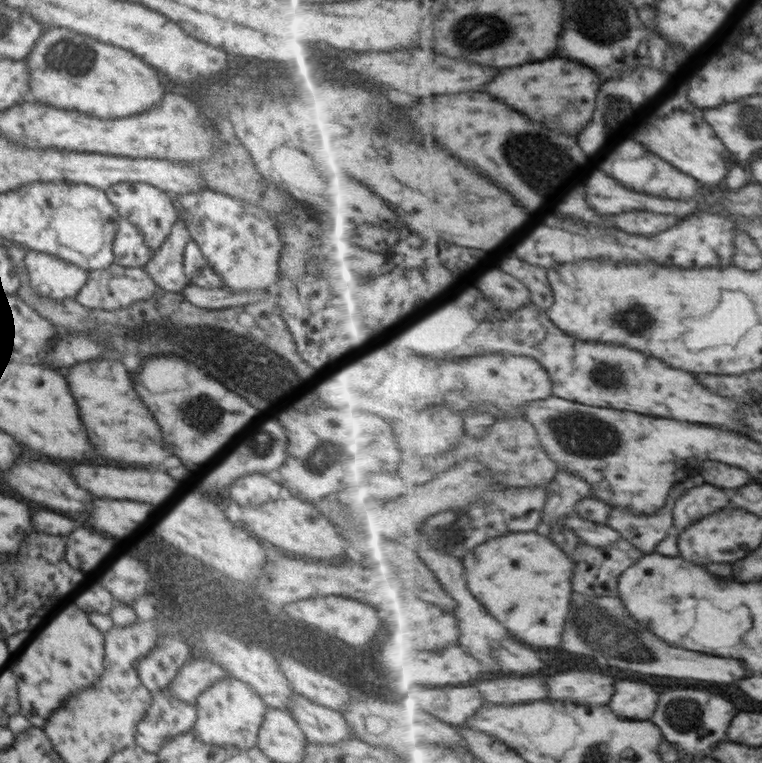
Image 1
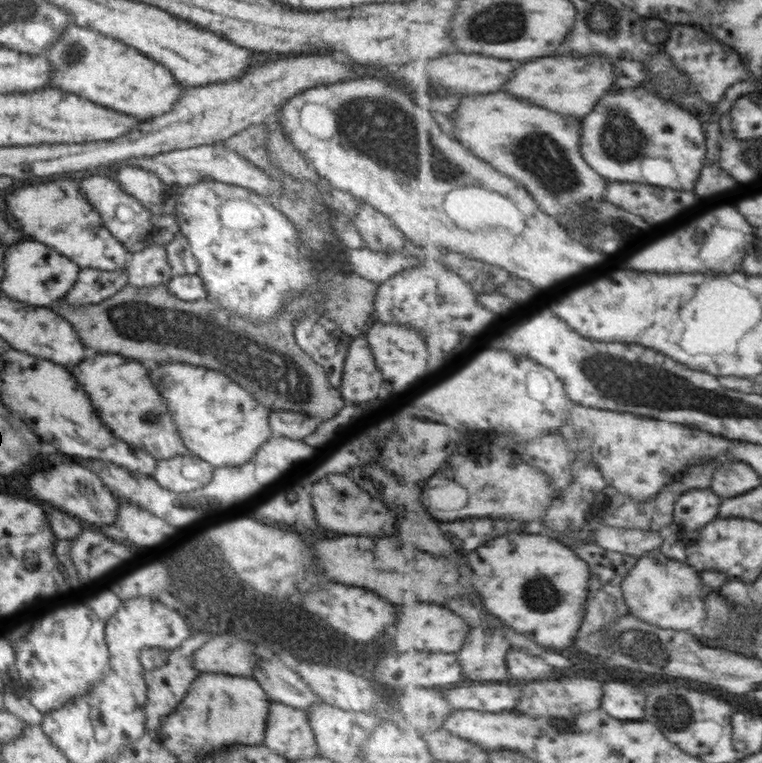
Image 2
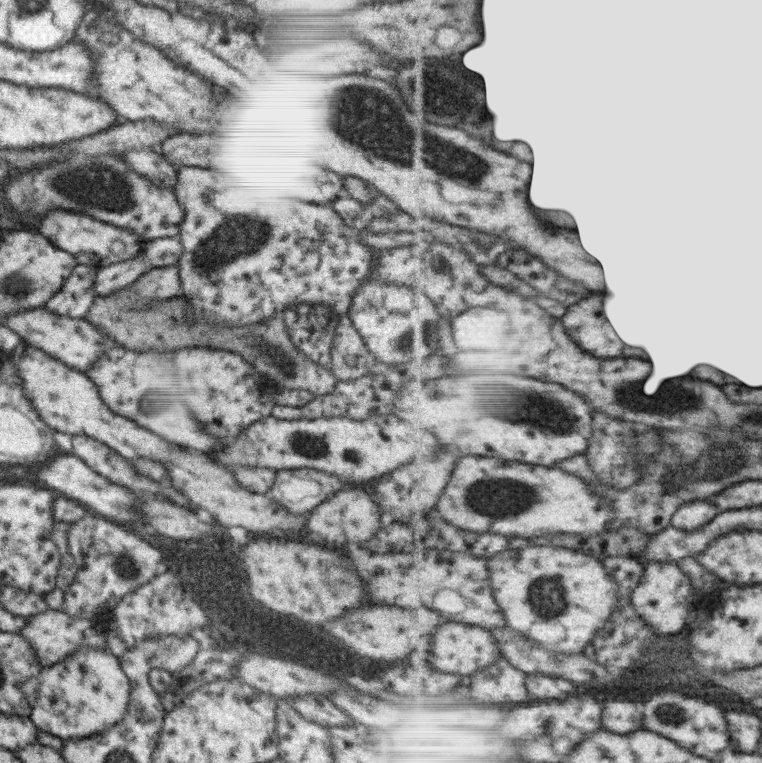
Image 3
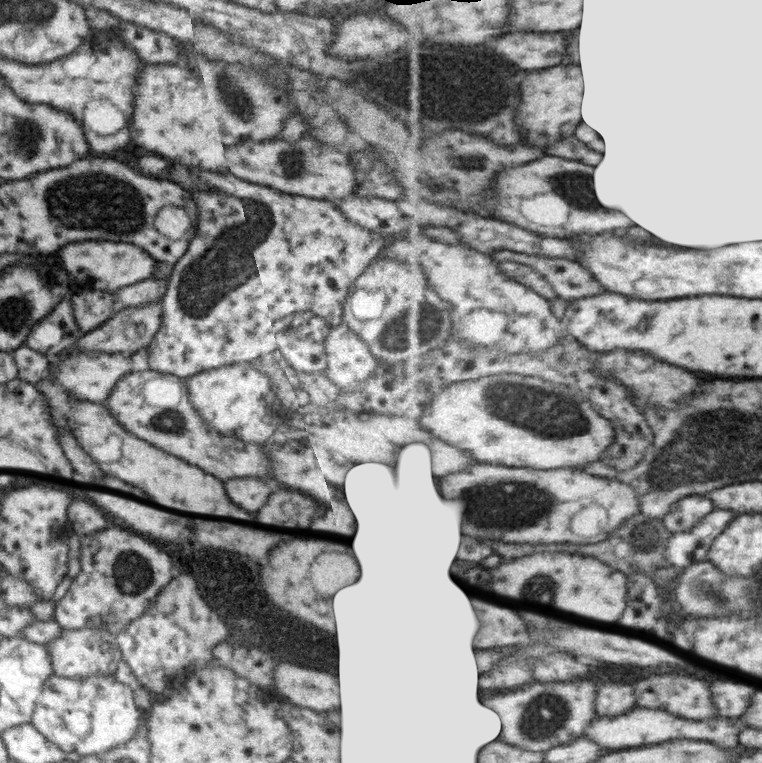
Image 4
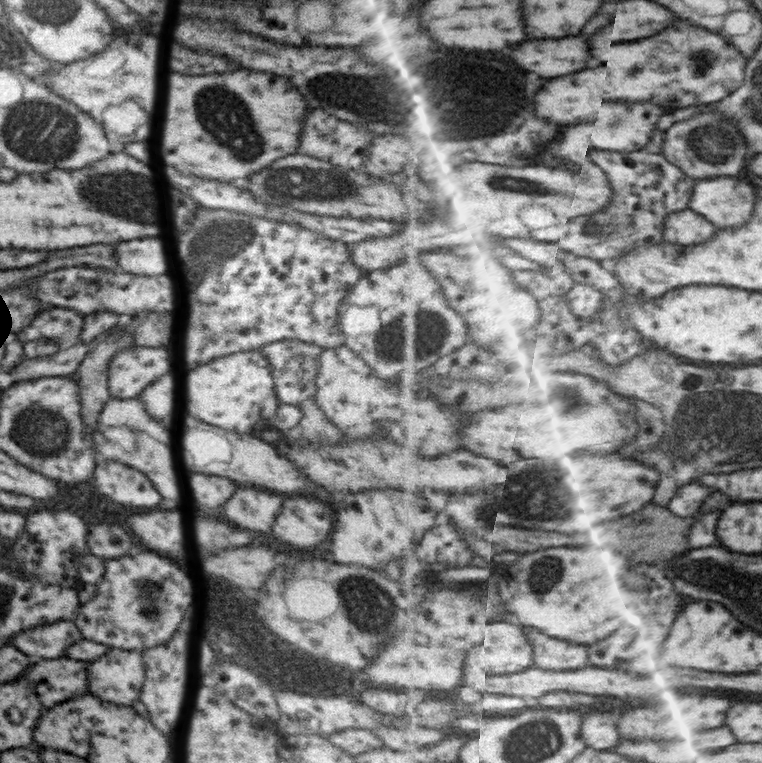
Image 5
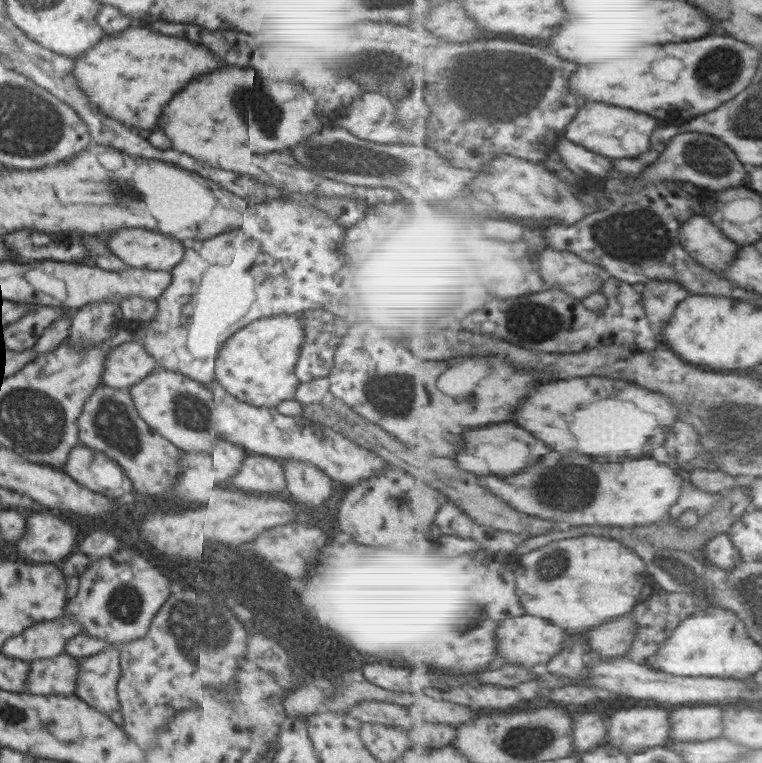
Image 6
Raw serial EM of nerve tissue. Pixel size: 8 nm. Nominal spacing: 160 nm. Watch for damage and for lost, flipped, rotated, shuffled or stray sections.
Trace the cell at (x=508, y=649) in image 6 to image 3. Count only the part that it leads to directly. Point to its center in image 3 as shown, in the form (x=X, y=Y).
(x=459, y=648)

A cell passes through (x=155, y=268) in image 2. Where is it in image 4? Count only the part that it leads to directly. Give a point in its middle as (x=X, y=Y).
(x=91, y=307)

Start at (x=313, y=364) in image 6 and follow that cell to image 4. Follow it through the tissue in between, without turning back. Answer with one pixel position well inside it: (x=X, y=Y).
(x=300, y=337)

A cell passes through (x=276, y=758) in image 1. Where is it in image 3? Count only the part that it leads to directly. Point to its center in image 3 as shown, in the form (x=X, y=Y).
(x=306, y=745)

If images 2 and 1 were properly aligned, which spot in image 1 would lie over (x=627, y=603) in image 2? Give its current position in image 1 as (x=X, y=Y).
(x=628, y=602)

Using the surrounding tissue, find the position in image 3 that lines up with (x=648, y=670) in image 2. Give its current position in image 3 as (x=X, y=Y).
(x=652, y=677)

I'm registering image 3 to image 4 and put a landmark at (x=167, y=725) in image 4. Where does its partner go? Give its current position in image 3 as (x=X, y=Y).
(x=162, y=721)

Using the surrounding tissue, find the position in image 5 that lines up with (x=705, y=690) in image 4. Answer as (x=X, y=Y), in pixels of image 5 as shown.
(x=693, y=704)

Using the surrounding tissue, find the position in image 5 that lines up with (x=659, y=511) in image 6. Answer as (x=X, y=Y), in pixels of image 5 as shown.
(x=651, y=503)

